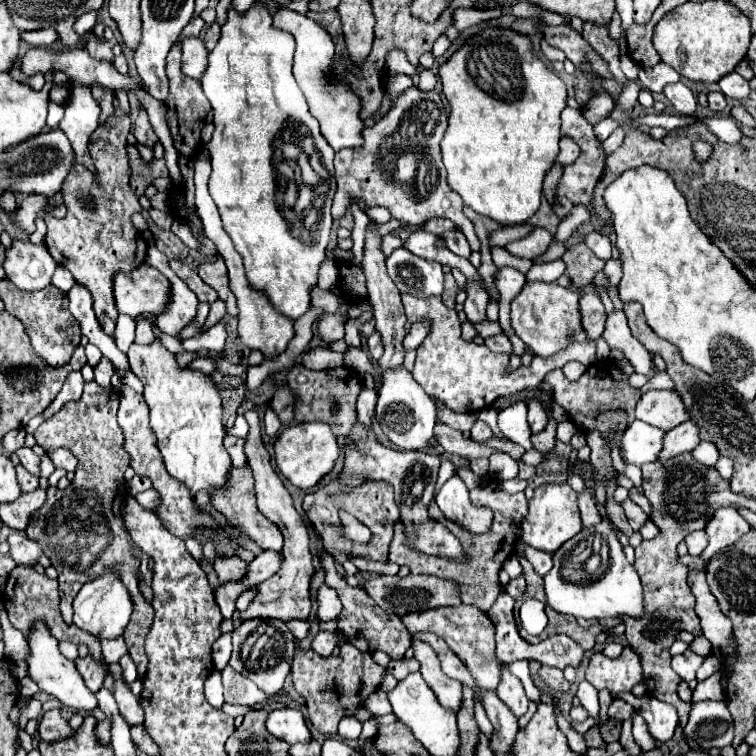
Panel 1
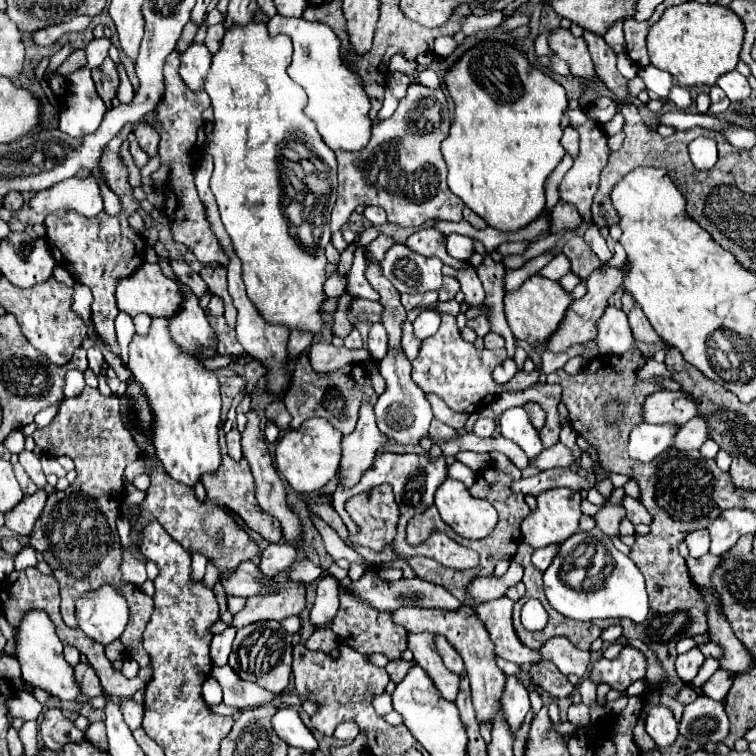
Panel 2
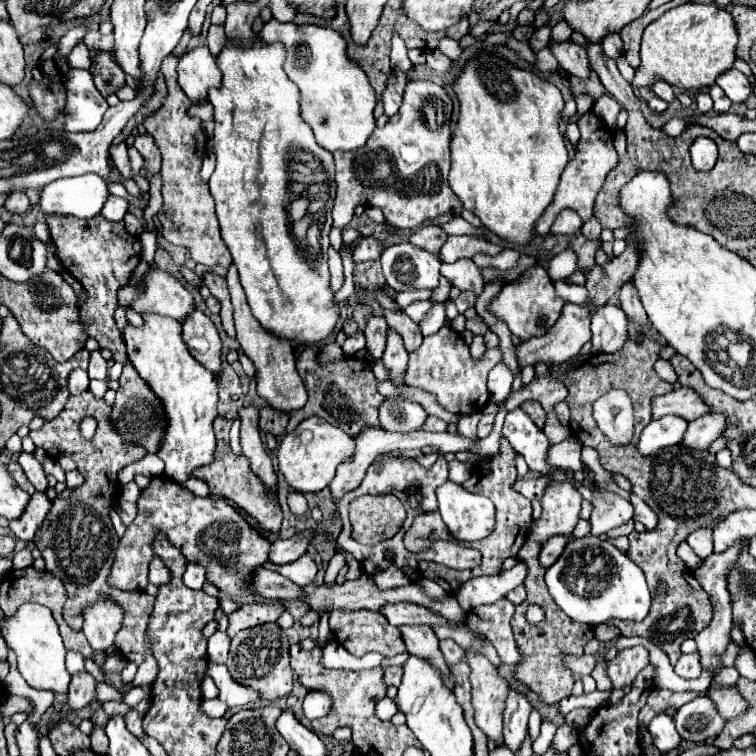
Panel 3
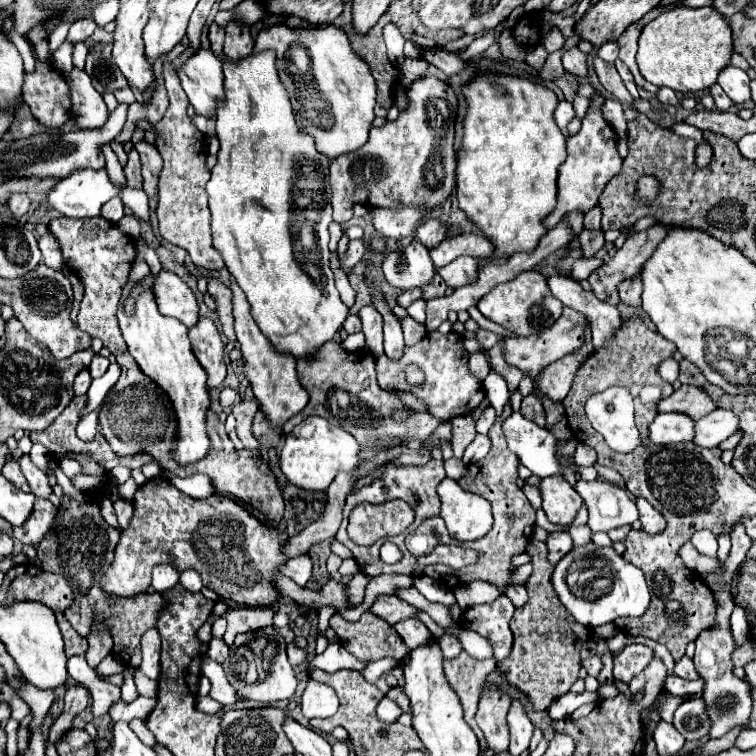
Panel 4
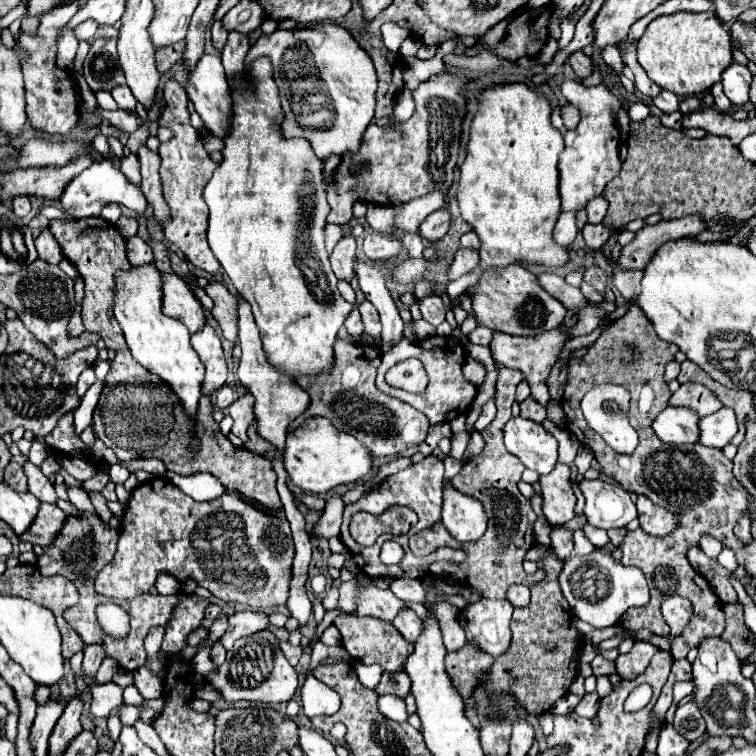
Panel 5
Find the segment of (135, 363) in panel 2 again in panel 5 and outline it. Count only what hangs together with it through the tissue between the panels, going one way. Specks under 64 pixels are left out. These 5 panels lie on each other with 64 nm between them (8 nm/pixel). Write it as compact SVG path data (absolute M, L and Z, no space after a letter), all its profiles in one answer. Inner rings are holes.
M142 264L142 266L132 266L130 270L118 270L116 272L116 300L114 300L114 316L126 336L128 348L132 352L132 356L152 374L158 374L164 382L170 384L170 388L176 392L176 396L180 396L188 416L196 416L196 408L198 408L198 400L202 396L200 392L200 384L204 380L204 366L200 364L200 358L196 356L196 352L190 346L190 334L188 328L184 328L184 324L180 324L180 320L176 318L168 318L162 314L162 272L154 266L154 264Z

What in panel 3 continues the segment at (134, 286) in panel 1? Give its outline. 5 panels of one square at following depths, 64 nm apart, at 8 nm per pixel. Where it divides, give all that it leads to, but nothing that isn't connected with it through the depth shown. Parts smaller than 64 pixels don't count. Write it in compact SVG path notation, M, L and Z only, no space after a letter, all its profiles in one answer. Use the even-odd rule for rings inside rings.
M150 268L144 282L146 292L142 296L136 294L134 286L126 284L118 292L120 306L132 306L136 312L158 312L164 316L172 316L180 322L186 320L196 308L192 294L182 286L182 282L176 276L168 274L166 270Z

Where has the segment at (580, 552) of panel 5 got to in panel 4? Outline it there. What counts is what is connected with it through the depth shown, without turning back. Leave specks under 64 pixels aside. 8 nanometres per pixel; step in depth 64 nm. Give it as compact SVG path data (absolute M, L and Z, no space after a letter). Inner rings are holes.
M578 526L570 530L570 536L574 540L574 546L586 546L590 542L590 528L588 526Z

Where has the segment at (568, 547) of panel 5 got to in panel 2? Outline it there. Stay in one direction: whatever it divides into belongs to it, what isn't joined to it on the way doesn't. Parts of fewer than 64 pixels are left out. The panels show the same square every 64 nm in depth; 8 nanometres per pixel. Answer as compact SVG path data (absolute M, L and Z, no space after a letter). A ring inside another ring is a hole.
M550 544L550 546L546 546L546 548L538 548L538 550L532 554L532 562L536 564L536 568L544 572L544 568L548 568L548 564L552 562L552 558L556 556L558 548L560 548L558 544Z

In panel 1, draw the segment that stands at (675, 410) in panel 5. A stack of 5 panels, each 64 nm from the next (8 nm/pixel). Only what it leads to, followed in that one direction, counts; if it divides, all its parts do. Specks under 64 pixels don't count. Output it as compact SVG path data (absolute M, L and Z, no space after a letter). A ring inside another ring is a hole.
M634 420L622 440L624 460L628 460L630 464L636 464L636 466L654 462L662 450L664 432L666 430L662 430L662 428Z

